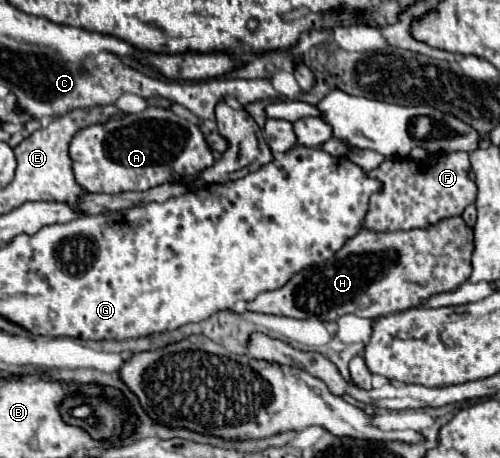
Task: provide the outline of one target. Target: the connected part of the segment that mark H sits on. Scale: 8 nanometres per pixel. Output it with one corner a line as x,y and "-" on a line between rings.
447,217
423,229
395,231
395,233
375,233
363,229
353,239
349,239
347,245
335,253
335,257
327,259
323,265
303,269
281,289
259,293
255,301
247,303
247,309
259,313
271,313
271,315
285,315
293,319
337,321
347,313
359,313
359,317
377,319
379,315
391,315
391,313
419,307
431,295
455,291
471,275
473,249
475,249
473,227
469,227
463,221
463,217

